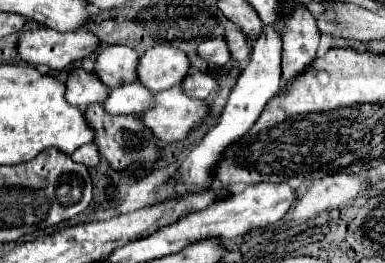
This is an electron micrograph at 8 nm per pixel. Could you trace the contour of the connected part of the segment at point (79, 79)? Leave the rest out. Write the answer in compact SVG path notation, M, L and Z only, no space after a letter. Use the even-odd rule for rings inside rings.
M73 68L67 78L67 100L73 106L87 108L95 102L105 102L109 96L109 86L97 78L95 72L85 72L83 68Z

